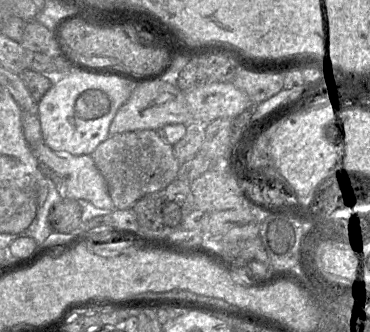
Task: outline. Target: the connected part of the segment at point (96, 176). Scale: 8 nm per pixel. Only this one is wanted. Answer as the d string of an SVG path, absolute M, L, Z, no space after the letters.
M44 142L31 148L43 165L43 173L50 171L64 180L65 197L84 199L97 208L115 210L107 182L90 155L57 153Z

